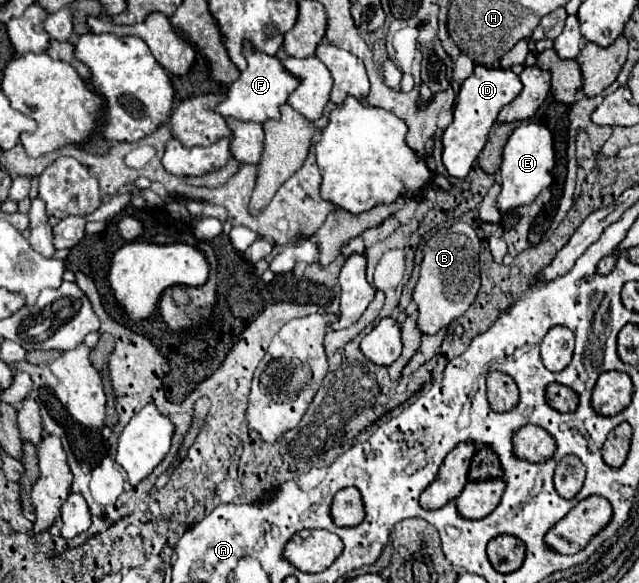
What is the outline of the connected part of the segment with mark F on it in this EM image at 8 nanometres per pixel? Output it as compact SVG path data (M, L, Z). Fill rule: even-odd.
M243 43L243 55L247 59L247 69L229 87L227 97L215 107L215 111L223 117L233 117L239 121L263 123L267 119L279 119L279 107L287 101L289 93L299 85L299 79L295 79L289 71L283 71L283 65L277 57L251 51L251 43Z

